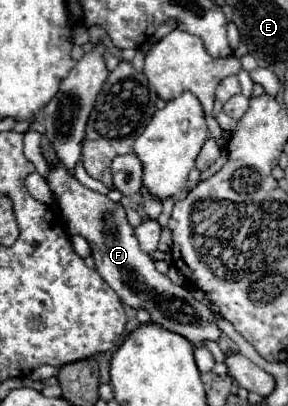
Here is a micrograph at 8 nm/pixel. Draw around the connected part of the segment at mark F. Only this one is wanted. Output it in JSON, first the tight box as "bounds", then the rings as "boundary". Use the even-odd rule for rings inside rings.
{"bounds":[47,165,221,347],"boundary":[[[63,165],[49,171],[47,183],[57,197],[67,233],[79,233],[91,245],[91,257],[95,259],[95,271],[109,283],[109,287],[119,295],[119,299],[133,309],[147,309],[151,321],[167,331],[179,333],[193,345],[203,347],[203,341],[217,341],[221,331],[213,321],[213,313],[199,303],[189,289],[175,285],[167,275],[159,273],[151,257],[141,251],[135,229],[129,225],[125,209],[121,203],[111,201],[107,195],[83,187],[75,177],[67,173]]]}

